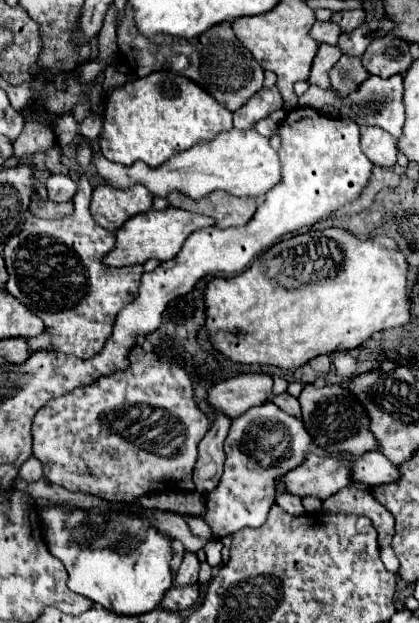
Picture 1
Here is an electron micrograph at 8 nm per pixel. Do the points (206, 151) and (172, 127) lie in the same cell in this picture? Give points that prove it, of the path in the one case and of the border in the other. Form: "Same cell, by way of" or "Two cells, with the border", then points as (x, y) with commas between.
Two cells, with the border (160, 167), (166, 162), (171, 161), (176, 154), (184, 153), (201, 141), (213, 140), (216, 134), (230, 131), (234, 128)

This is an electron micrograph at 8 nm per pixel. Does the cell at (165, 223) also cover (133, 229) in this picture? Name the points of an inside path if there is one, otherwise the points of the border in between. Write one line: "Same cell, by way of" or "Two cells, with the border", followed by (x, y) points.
Same cell, by way of (162, 223), (151, 227)

